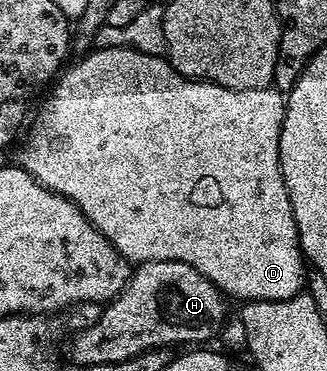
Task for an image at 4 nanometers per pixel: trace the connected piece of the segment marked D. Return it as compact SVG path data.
M121 46L97 48L91 48L82 55L87 57L80 58L75 65L67 64L53 82L54 94L43 103L42 117L34 121L34 130L22 153L21 168L32 174L34 180L39 181L44 188L53 189L80 207L83 215L112 243L112 247L116 247L118 254L131 263L188 263L222 290L227 298L239 297L242 303L288 300L301 294L308 281L307 266L304 264L302 247L298 244L298 228L292 203L288 199L288 187L284 187L280 171L280 131L286 114L286 97L273 87L236 91L211 81L195 81L192 77L180 75L180 71L173 69L165 56L148 55Z

